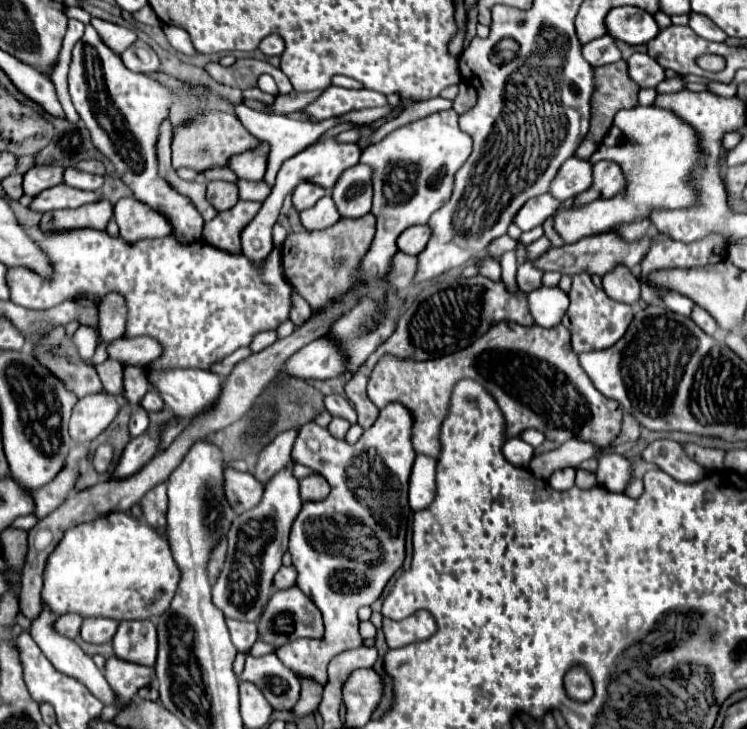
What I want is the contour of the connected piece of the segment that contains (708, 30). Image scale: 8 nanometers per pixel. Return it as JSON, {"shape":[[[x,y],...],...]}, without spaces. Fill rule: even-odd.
{"shape":[[[690,12],[690,22],[688,26],[702,38],[712,40],[712,42],[724,42],[726,34],[722,34],[722,30],[718,30],[718,26],[714,26],[714,22],[710,22],[710,18],[706,18],[704,14],[696,14]]]}

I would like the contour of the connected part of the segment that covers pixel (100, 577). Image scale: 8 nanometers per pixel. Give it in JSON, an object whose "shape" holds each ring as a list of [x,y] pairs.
{"shape":[[[114,512],[94,522],[70,528],[50,554],[42,576],[42,602],[50,612],[58,616],[74,612],[82,618],[114,618],[118,622],[162,616],[168,610],[170,598],[174,596],[174,590],[178,586],[178,566],[170,554],[166,536],[158,534],[152,526],[136,520],[126,512]]]}

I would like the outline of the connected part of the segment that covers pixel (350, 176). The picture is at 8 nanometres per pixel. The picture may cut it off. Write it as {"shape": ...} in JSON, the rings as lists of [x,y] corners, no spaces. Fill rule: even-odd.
{"shape":[[[352,166],[338,178],[338,186],[330,192],[342,218],[362,218],[370,212],[372,206],[372,186],[370,186],[370,168]]]}

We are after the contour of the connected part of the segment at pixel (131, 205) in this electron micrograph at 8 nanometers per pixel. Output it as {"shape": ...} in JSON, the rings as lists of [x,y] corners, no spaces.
{"shape":[[[136,198],[118,200],[114,206],[114,218],[118,222],[120,234],[128,242],[136,242],[142,238],[160,238],[172,232],[172,224],[168,218]]]}

